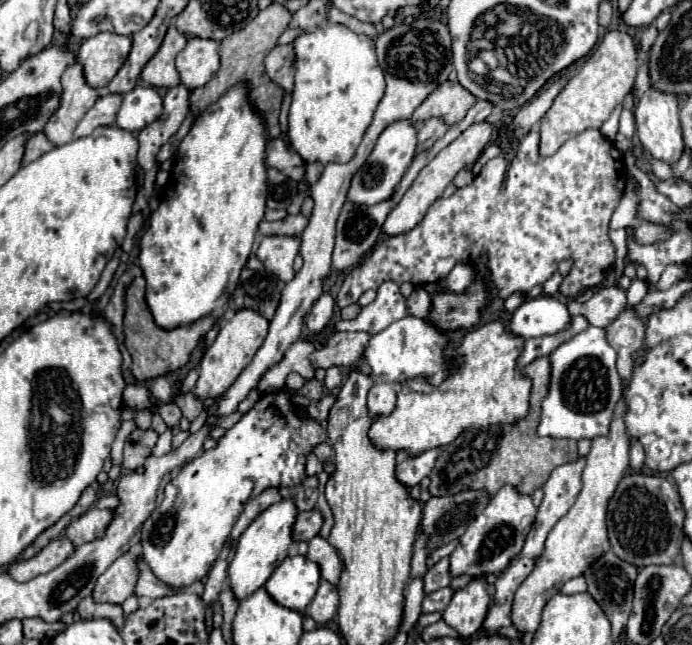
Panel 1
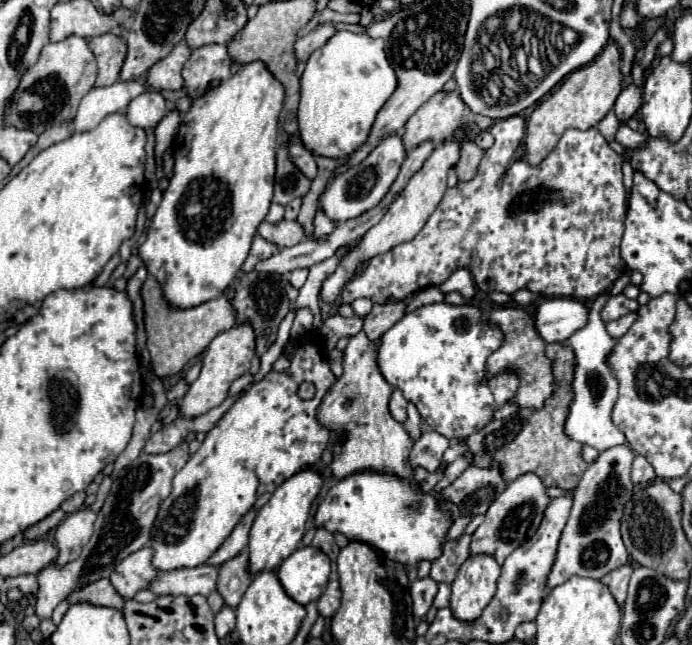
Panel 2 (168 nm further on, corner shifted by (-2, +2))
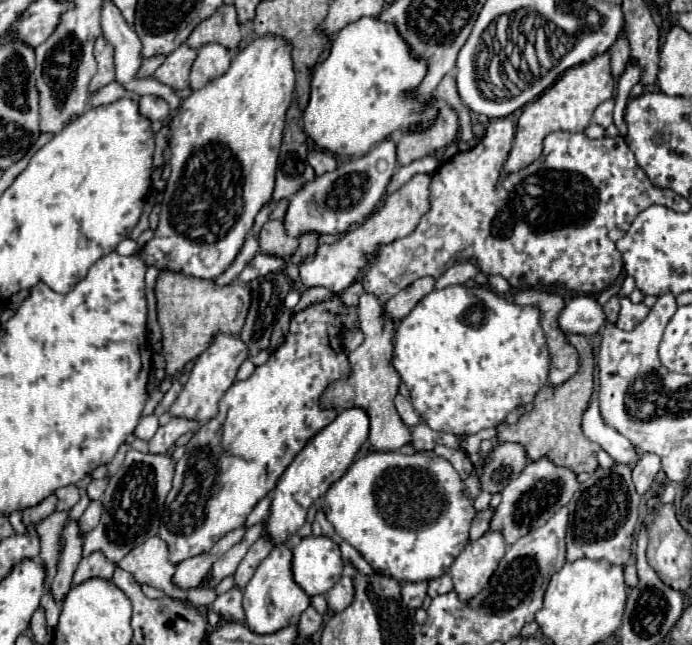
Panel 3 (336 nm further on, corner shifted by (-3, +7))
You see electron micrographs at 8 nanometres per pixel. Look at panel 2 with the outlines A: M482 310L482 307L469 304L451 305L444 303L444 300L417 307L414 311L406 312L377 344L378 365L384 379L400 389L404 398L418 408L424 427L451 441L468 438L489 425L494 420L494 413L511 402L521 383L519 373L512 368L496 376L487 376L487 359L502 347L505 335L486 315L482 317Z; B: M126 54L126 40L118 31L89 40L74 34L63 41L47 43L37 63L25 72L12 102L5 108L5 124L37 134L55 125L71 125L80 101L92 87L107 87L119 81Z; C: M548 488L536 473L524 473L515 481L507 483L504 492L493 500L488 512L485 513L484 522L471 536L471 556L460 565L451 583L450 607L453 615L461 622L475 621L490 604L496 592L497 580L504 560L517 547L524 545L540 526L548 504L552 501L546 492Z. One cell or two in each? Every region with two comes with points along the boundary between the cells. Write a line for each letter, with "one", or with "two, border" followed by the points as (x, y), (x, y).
A: one
B: two, border (89, 40), (89, 48), (97, 67), (94, 85)
C: two, border (471, 555), (479, 553), (490, 554), (500, 566)

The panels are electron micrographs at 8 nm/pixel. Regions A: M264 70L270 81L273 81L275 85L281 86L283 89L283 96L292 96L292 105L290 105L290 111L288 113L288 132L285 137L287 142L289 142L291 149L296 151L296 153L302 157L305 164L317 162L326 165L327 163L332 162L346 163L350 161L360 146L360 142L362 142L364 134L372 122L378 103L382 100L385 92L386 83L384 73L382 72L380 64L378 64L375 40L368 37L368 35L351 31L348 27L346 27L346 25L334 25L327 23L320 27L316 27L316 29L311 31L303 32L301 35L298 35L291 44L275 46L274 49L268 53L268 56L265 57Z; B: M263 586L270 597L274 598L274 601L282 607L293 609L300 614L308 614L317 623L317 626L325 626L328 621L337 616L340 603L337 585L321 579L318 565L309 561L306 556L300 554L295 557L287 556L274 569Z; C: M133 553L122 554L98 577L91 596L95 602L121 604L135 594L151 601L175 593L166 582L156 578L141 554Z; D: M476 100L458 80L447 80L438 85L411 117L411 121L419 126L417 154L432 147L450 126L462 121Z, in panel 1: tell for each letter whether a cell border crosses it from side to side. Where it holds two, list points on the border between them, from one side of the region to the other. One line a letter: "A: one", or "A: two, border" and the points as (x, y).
A: two, border (291, 44), (294, 54), (291, 94)
B: two, border (321, 579), (311, 600), (305, 607), (305, 613)
C: two, border (138, 555), (136, 558), (137, 578), (133, 589), (135, 593)
D: two, border (418, 125), (432, 116), (439, 116), (449, 126)

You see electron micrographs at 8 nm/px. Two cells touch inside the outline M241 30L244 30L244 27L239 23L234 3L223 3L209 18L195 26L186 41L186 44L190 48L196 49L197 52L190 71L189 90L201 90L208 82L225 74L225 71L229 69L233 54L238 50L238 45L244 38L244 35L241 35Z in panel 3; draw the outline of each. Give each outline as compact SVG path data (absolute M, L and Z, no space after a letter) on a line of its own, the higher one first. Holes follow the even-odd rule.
M223 3L212 15L200 24L187 37L186 44L190 48L199 49L200 46L210 43L219 43L235 53L244 27L240 25L234 3Z
M210 43L196 49L197 57L190 71L189 90L201 90L214 78L219 78L229 69L234 52L219 43Z

